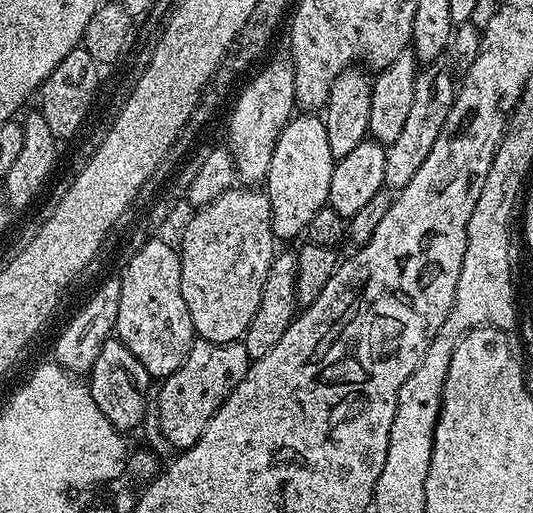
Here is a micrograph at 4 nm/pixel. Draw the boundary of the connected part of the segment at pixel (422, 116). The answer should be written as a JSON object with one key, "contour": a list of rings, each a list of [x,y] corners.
{"contour":[[[438,61],[422,66],[415,81],[415,98],[411,100],[411,109],[407,112],[407,122],[399,132],[396,141],[391,141],[385,147],[387,165],[383,168],[385,187],[390,192],[402,191],[415,177],[415,172],[427,161],[427,153],[431,153],[435,145],[435,137],[443,133],[443,121],[447,121],[447,113],[451,109],[453,100],[457,98],[458,84],[453,83],[454,68],[448,67],[445,61]]]}

